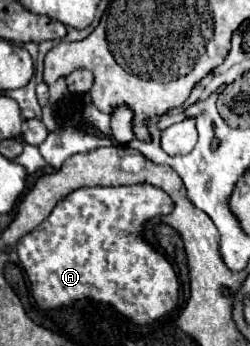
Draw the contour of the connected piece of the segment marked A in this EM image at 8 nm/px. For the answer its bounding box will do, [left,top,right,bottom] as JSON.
[19,184,179,325]

